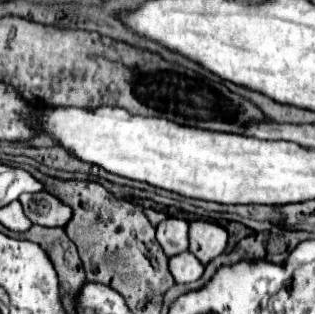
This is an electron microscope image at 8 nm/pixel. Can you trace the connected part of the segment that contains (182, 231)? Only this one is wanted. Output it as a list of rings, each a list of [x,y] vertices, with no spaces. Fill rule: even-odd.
[[[174,217],[160,221],[156,227],[156,241],[168,257],[188,251],[188,223]]]

